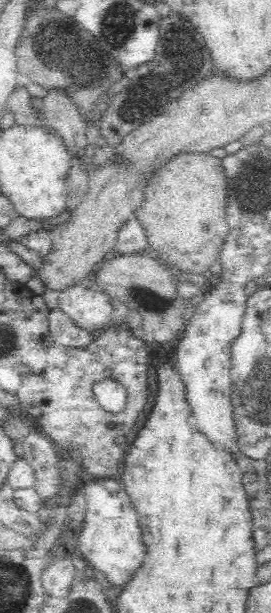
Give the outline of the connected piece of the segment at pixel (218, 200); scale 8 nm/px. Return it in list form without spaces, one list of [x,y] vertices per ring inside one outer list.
[[[210,153],[180,156],[149,179],[145,201],[135,215],[143,224],[150,247],[170,267],[200,275],[221,257],[231,233],[227,181],[223,160]]]

